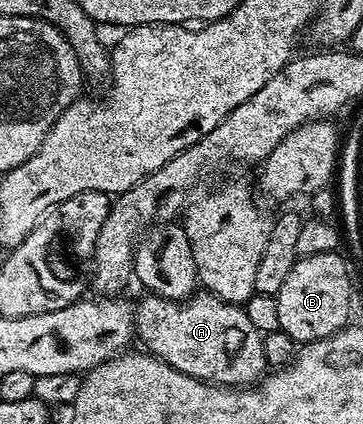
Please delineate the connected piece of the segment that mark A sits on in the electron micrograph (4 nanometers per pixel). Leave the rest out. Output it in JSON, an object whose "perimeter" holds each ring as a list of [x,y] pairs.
{"perimeter":[[[206,290],[196,291],[195,295],[188,296],[182,302],[150,294],[144,297],[137,304],[135,327],[138,339],[143,339],[142,347],[150,355],[164,360],[169,366],[173,366],[173,370],[181,370],[181,374],[189,374],[207,384],[222,384],[225,388],[251,386],[263,379],[269,368],[263,345],[264,333],[259,332],[253,322],[249,322],[246,307],[225,302]]]}

